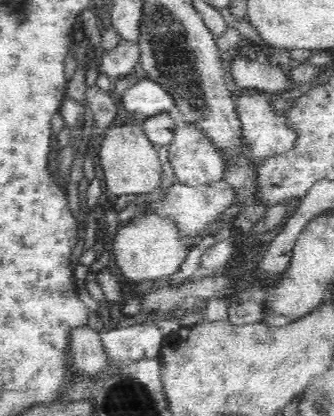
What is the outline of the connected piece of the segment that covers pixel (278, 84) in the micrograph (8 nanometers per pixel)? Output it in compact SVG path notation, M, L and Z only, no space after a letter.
M237 54L232 57L230 72L234 77L238 89L256 88L266 93L271 93L276 98L282 93L294 90L290 78L281 70L270 64L262 64Z

